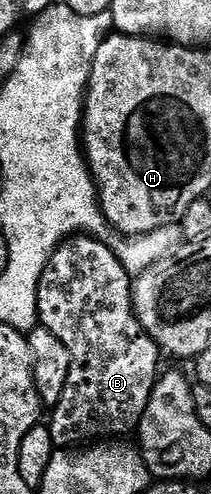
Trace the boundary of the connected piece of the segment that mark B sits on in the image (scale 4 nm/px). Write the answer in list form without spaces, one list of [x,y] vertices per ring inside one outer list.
[[[86,234],[73,236],[64,240],[59,249],[51,255],[51,260],[45,266],[45,270],[39,279],[37,302],[39,303],[39,319],[42,327],[53,330],[53,334],[57,334],[57,338],[61,338],[61,342],[65,342],[65,346],[69,346],[69,354],[71,355],[69,382],[65,382],[65,394],[61,394],[61,402],[50,413],[51,420],[49,419],[51,437],[56,449],[66,450],[86,445],[88,442],[99,442],[102,441],[99,440],[102,436],[127,436],[130,432],[132,435],[138,429],[141,418],[145,414],[145,406],[149,406],[153,386],[160,375],[159,359],[161,359],[161,353],[159,347],[153,342],[153,338],[149,338],[149,334],[143,329],[141,322],[135,316],[135,293],[131,273],[125,270],[125,266],[117,258],[117,254],[106,242]]]

